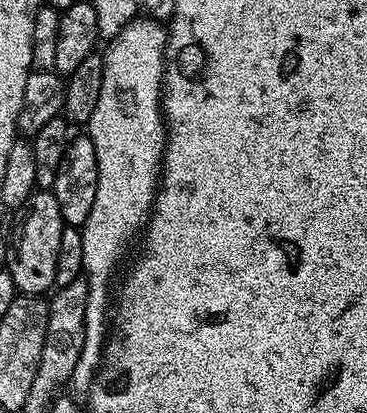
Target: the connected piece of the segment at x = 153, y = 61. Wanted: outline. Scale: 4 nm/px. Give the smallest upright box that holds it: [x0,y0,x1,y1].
[71,17,167,397]

